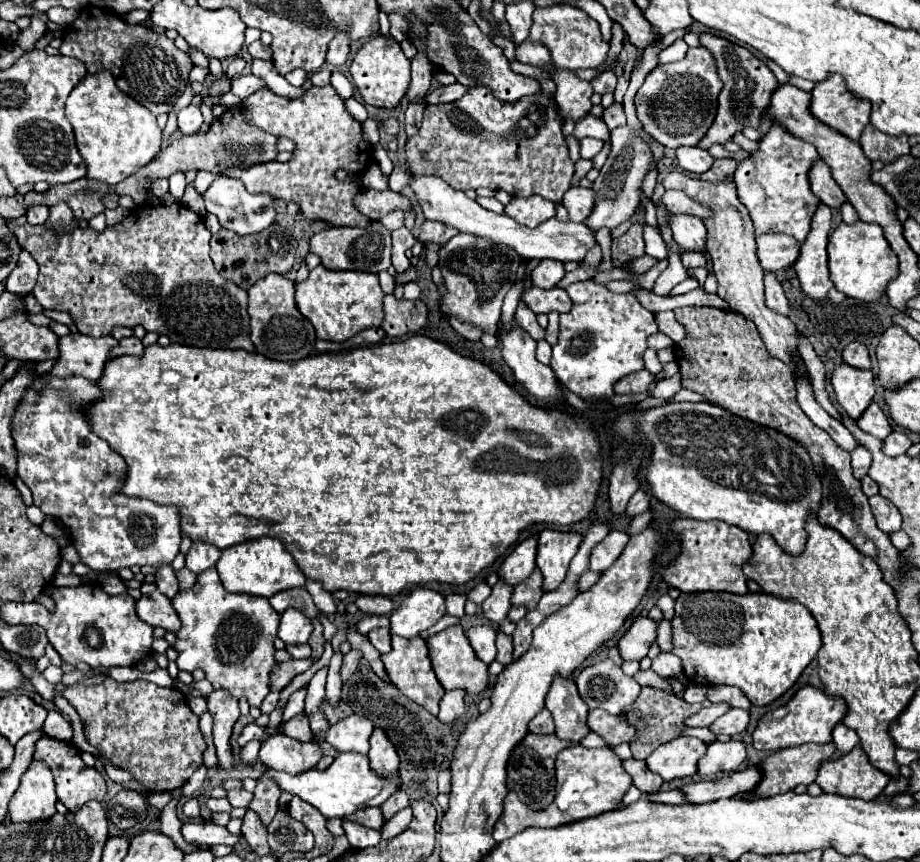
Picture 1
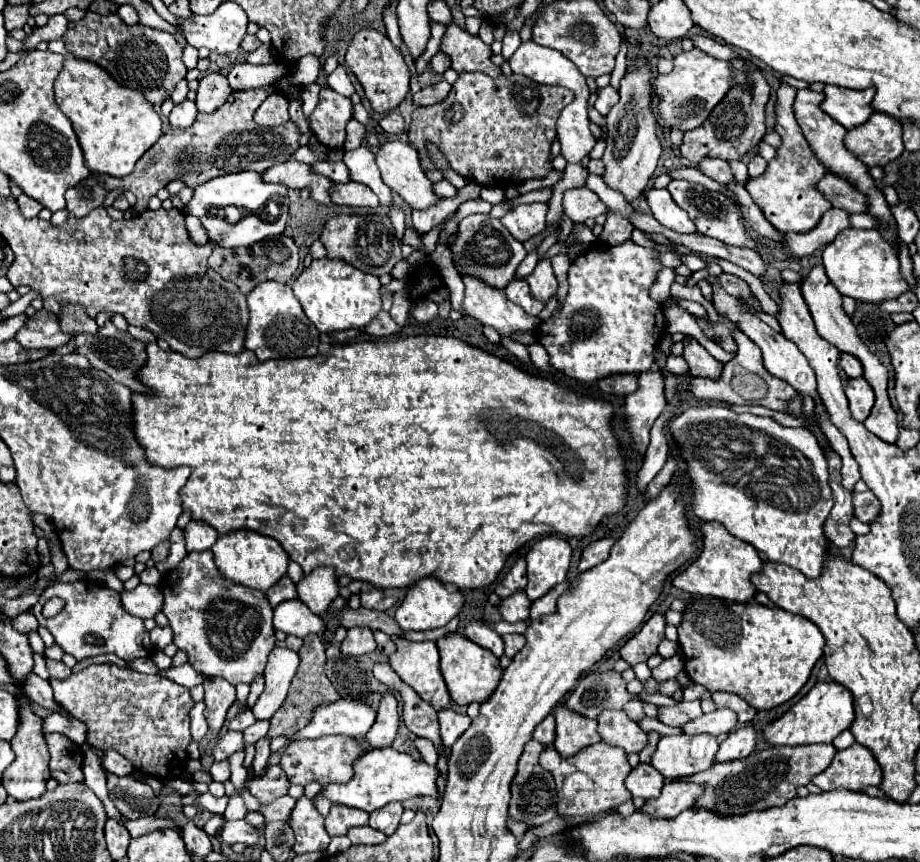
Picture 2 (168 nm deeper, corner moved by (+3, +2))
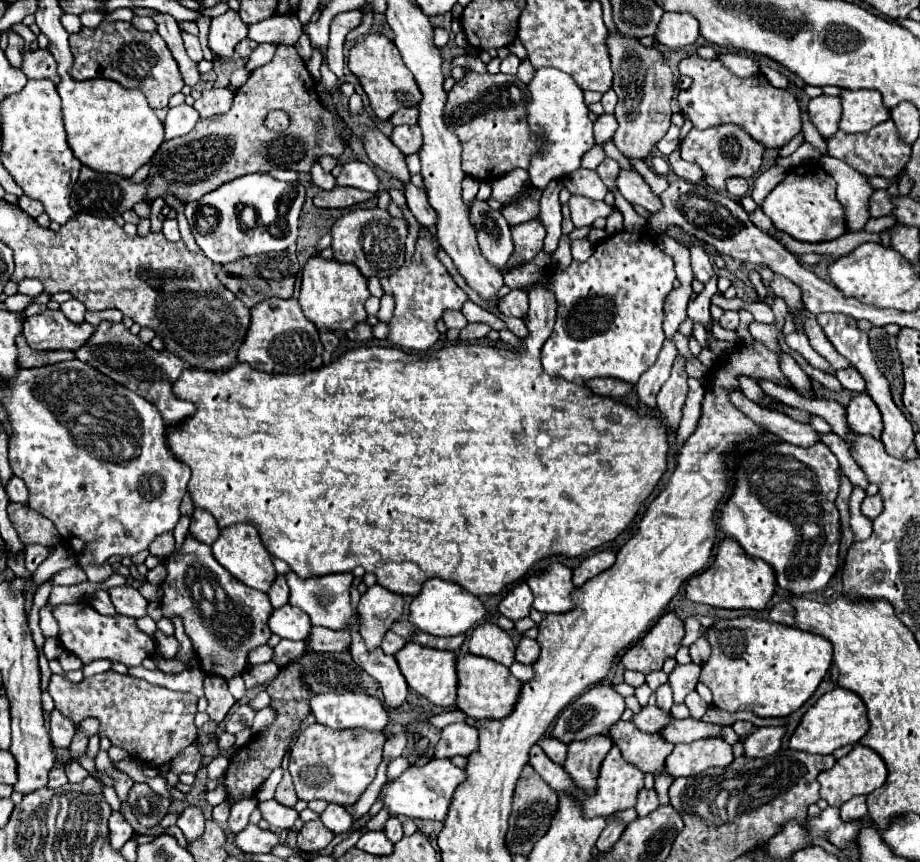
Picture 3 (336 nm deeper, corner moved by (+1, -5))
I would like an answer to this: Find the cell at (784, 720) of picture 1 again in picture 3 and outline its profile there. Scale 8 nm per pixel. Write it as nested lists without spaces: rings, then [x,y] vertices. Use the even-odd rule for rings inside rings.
[[[834,688],[822,694],[818,702],[808,708],[798,728],[790,736],[788,748],[804,750],[810,754],[832,754],[836,748],[842,748],[846,744],[856,744],[866,734],[866,730],[868,730],[868,716],[860,696],[846,688]]]

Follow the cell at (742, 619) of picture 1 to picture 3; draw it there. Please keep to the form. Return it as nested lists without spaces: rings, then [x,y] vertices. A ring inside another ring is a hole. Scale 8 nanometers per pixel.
[[[742,616],[734,620],[716,620],[716,624],[704,628],[702,634],[708,638],[712,654],[702,664],[700,682],[712,690],[714,706],[728,712],[750,710],[756,716],[788,716],[814,694],[814,690],[818,688],[818,684],[822,682],[832,664],[832,644],[826,638],[770,620],[758,620],[752,616]]]

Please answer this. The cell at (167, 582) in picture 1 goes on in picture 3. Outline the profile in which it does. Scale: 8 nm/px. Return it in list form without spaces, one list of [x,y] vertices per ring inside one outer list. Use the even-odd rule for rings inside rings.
[[[172,532],[164,534],[164,536],[158,536],[152,546],[150,546],[150,554],[156,556],[160,562],[166,562],[174,552],[174,536]]]

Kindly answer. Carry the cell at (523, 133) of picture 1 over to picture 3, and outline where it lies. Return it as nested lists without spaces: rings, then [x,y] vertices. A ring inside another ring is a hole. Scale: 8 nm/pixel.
[[[470,72],[448,92],[444,120],[450,132],[462,142],[462,170],[480,182],[494,182],[516,168],[528,170],[532,156],[542,138],[532,132],[526,120],[526,104],[530,102],[528,86],[510,74],[478,74]]]

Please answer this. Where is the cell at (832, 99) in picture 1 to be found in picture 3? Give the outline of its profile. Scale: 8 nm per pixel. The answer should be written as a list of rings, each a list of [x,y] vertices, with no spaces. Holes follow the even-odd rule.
[[[842,90],[842,118],[840,118],[840,130],[848,134],[868,132],[876,124],[890,118],[888,108],[882,104],[880,92],[874,90]]]

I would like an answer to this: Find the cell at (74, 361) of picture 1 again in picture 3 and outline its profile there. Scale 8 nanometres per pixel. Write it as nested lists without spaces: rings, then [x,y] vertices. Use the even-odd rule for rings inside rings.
[[[68,300],[68,302],[60,304],[60,310],[70,318],[70,322],[74,322],[74,324],[82,324],[82,322],[84,322],[86,308],[84,308],[82,302],[78,302],[78,300]]]

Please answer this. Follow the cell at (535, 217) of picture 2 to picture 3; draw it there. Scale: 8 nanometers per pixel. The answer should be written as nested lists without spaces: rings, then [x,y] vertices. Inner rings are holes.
[[[528,220],[512,226],[512,240],[514,240],[512,262],[530,262],[542,250],[544,236],[546,230],[540,224],[540,220]]]

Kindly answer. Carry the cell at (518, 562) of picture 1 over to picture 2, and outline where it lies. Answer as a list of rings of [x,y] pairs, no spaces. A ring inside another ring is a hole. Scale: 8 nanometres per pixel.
[[[518,559],[518,561],[514,563],[514,567],[510,569],[510,573],[496,585],[494,591],[496,591],[496,595],[498,595],[500,599],[506,599],[506,597],[510,597],[512,593],[524,589],[526,583],[528,583],[528,579],[526,579],[526,565],[524,565],[524,559]]]

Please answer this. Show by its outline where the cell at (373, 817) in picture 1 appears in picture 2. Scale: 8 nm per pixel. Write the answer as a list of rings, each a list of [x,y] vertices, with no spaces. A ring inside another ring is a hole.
[[[332,803],[330,813],[324,821],[330,837],[346,835],[350,827],[358,827],[358,825],[366,825],[366,823],[368,823],[368,813],[364,813],[362,809],[352,809],[352,807],[340,805],[340,803]]]

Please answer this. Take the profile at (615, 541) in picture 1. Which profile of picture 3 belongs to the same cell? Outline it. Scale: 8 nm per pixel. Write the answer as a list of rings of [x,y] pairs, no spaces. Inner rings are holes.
[[[600,550],[596,554],[592,554],[590,558],[586,558],[576,570],[574,570],[574,584],[582,586],[586,580],[590,580],[592,576],[608,570],[612,564],[616,562],[616,554],[610,550]]]

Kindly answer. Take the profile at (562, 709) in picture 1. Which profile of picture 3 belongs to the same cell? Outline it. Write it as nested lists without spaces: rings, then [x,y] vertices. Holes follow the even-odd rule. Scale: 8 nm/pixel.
[[[606,734],[592,736],[588,740],[574,740],[568,744],[564,770],[572,776],[574,784],[590,792],[596,786],[600,762],[612,748],[612,740]]]

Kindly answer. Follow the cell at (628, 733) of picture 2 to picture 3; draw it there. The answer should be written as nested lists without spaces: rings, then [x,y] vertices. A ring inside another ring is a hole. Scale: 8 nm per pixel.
[[[624,720],[610,728],[610,738],[620,748],[626,762],[652,774],[664,772],[664,760],[674,748],[674,744],[662,740],[660,734],[640,732],[632,722]]]

